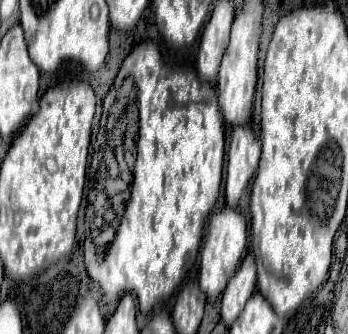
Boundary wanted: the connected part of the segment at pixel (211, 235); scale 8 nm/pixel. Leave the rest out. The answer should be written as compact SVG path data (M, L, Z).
M222 208L208 220L208 228L206 228L202 252L200 252L200 290L210 300L218 298L224 292L232 274L236 274L236 270L242 262L242 252L246 248L246 240L248 240L246 220L238 210Z

